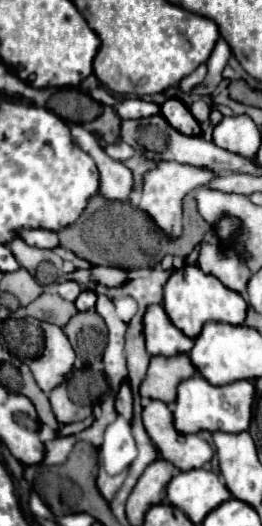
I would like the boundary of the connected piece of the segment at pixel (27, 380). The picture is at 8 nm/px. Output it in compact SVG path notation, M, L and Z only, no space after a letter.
M20 365L20 373L22 373L22 381L24 381L20 393L26 395L26 397L34 403L36 413L38 413L38 419L40 419L44 425L48 425L48 427L52 427L52 429L56 431L60 425L58 425L58 421L54 419L54 413L50 411L48 395L34 383L34 377L30 375L30 369L28 369L26 365Z

